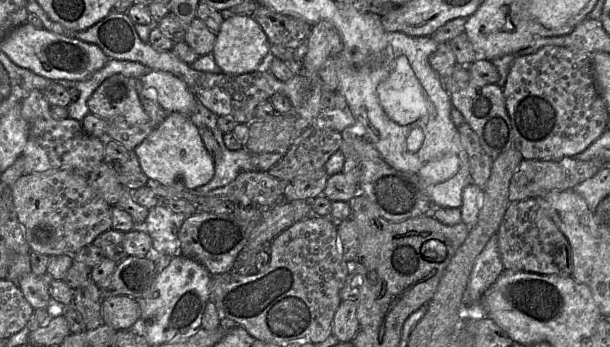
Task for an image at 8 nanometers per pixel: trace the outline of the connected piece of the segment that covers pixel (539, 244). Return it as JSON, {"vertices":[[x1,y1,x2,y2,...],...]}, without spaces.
{"vertices":[[535,198,510,202,497,232,505,271,572,276,573,253,569,241]]}

